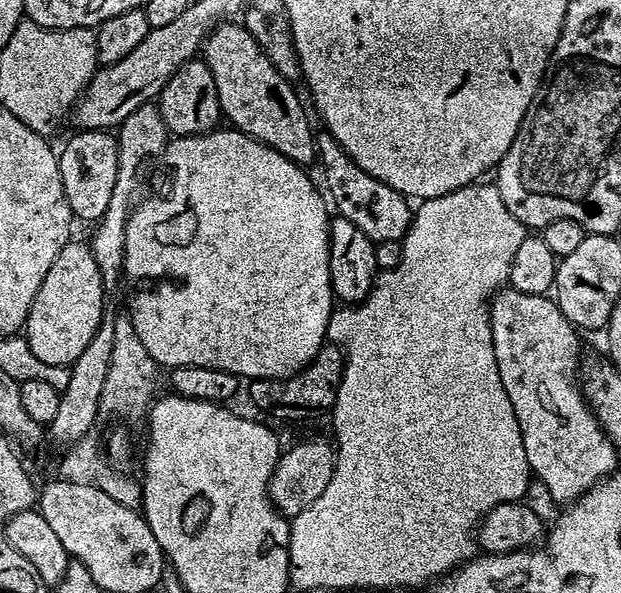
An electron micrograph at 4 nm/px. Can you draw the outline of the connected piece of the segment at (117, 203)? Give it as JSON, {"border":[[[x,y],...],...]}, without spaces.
{"border":[[[155,103],[144,104],[130,118],[123,120],[118,125],[116,136],[118,150],[118,174],[114,184],[113,194],[110,197],[110,204],[100,220],[95,221],[90,239],[90,247],[94,254],[94,262],[98,262],[98,270],[102,274],[102,282],[105,289],[112,290],[112,287],[122,280],[124,270],[124,251],[126,250],[126,222],[132,209],[136,207],[141,199],[140,175],[148,168],[151,160],[159,161],[168,147],[170,133],[162,122],[159,107]]]}

